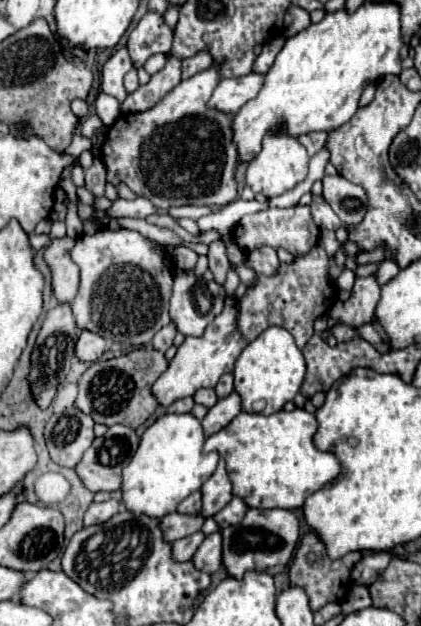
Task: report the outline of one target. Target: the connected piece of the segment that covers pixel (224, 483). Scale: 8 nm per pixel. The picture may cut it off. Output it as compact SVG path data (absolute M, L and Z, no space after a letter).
M223 458L219 460L215 474L201 486L201 494L203 494L203 512L201 512L203 516L213 516L233 498L231 480Z

